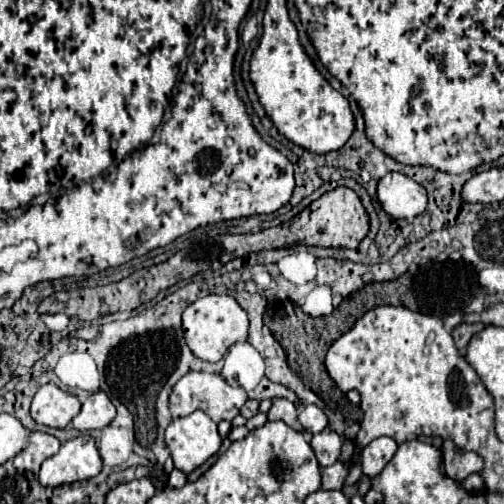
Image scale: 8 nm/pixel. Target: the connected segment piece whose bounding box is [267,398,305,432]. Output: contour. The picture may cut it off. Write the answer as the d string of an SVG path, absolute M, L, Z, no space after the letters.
M285 398L273 400L273 406L271 406L271 410L269 410L267 416L269 416L269 420L283 420L293 430L305 432L303 426L299 424L299 420L297 420L297 408L295 408L295 404L289 402L289 400L285 400Z

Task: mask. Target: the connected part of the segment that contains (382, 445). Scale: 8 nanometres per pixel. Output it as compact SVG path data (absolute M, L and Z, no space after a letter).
M381 436L381 438L375 438L371 444L367 444L363 448L363 454L361 454L361 466L363 466L363 474L367 474L369 478L377 476L385 464L395 456L397 452L397 442L389 436Z

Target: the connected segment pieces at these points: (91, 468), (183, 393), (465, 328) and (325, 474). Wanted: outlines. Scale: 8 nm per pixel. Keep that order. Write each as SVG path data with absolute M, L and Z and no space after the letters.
M89 434L67 440L61 450L43 462L39 472L41 486L63 486L95 478L101 472L101 456Z
M189 372L173 386L173 392L169 396L169 410L173 416L189 416L195 410L203 410L213 422L221 422L221 420L233 420L245 402L247 402L247 392L241 386L237 388L229 386L219 374Z
M459 324L455 330L453 330L453 340L455 340L455 346L459 352L465 352L469 340L473 338L475 332L483 330L486 325L484 324Z
M341 462L321 468L321 488L323 490L341 490L347 474L349 474L349 466L345 466Z

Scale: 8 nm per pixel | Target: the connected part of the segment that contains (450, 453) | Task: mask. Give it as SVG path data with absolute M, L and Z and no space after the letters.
M445 440L442 450L445 473L454 480L462 481L473 472L473 468L478 468L479 473L484 467L483 459L475 452L458 454L453 440Z

